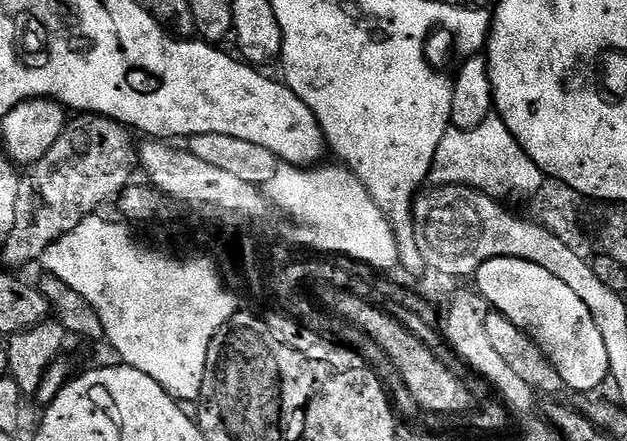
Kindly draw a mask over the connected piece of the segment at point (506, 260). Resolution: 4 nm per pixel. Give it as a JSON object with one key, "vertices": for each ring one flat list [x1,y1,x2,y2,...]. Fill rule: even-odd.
{"vertices":[[498,257,486,261,486,265,482,265,474,276,475,290,483,295,487,301,489,308,495,309,499,314,506,316,511,323,518,325,518,329,522,329,522,333,526,333,538,345,538,349,542,349,542,353,554,365,554,369,558,369,558,377,562,377,565,388,572,391,592,391,588,393,596,393,604,386,604,382,610,377,608,374,608,358,606,357,606,344,602,342,602,333,598,329,598,325,594,325,594,317,590,313,590,309,586,309,586,305,582,305,582,300,578,297,578,293,572,292,567,285,562,285,562,281,558,281,558,277,554,277,554,273,546,273,546,269,542,269,542,265,534,265,530,261,522,261,521,259,511,259,510,257]]}

